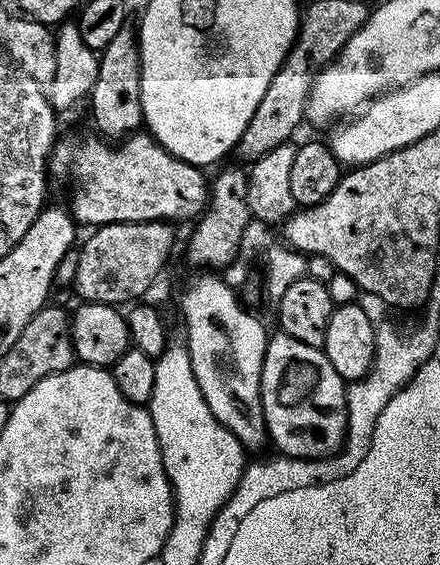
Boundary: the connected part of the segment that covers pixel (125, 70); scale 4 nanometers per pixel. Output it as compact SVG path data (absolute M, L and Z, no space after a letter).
M134 26L122 27L117 37L105 45L98 56L96 83L91 89L89 104L95 118L94 130L108 141L122 141L134 135L144 126L141 109L141 61L139 60L139 36Z

